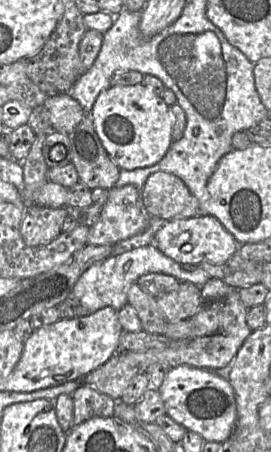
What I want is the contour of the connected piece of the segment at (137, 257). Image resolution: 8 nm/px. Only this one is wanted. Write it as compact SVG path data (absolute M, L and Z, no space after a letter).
M152 243L120 255L110 255L92 264L78 279L72 294L80 301L80 305L88 310L89 314L107 306L118 311L127 304L127 292L131 284L136 283L140 276L148 273L163 273L175 277L180 282L191 282L198 287L211 278L202 269L188 271L183 264L165 256Z

